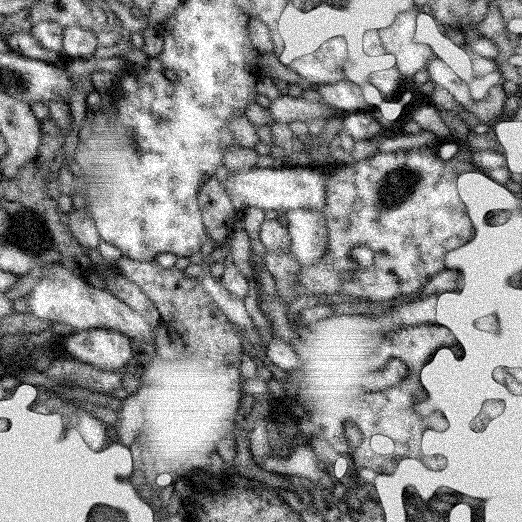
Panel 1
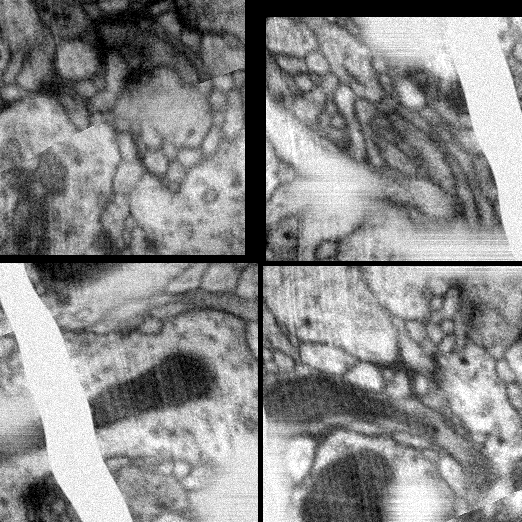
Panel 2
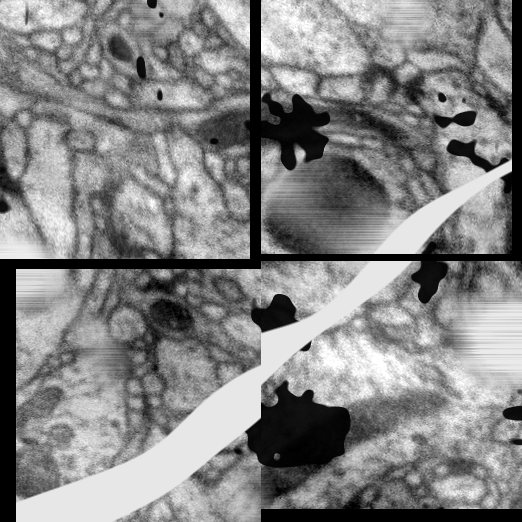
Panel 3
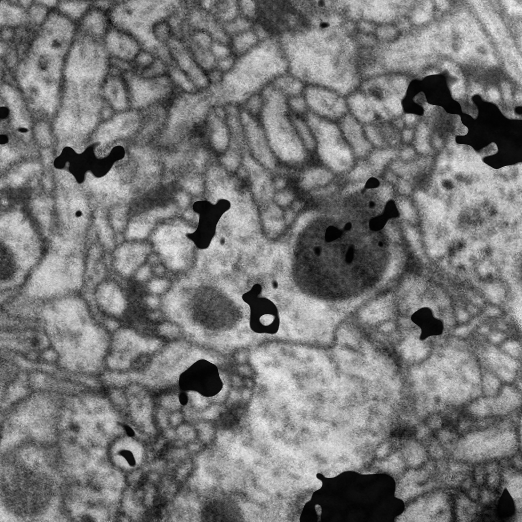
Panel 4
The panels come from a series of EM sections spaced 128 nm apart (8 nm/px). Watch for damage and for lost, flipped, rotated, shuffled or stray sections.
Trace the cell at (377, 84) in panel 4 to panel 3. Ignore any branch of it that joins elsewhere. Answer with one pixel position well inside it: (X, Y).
(346, 90)

